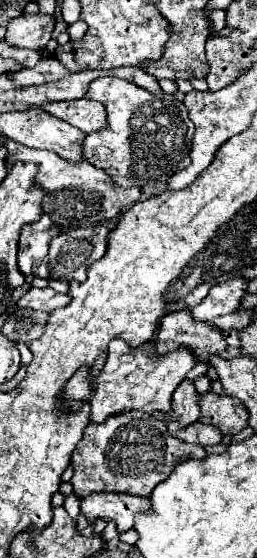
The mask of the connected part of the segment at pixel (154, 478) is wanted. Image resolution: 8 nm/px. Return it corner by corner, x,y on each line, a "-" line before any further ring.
122,412
122,416
112,416
106,424
88,424
84,428
84,436
72,452
72,486
80,498
90,496
90,492
128,492
150,498
150,492
190,452
202,452
202,458
206,456
202,446
186,444
172,436
164,420
146,416
146,412

